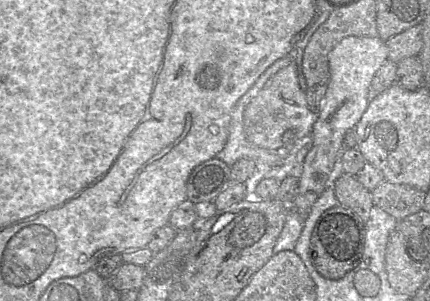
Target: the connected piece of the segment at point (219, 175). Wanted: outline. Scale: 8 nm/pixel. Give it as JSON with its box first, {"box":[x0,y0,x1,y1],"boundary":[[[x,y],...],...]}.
{"box":[187,157,231,204],"boundary":[[[217,157],[195,167],[187,182],[187,199],[193,204],[214,201],[231,180],[231,167]]]}

